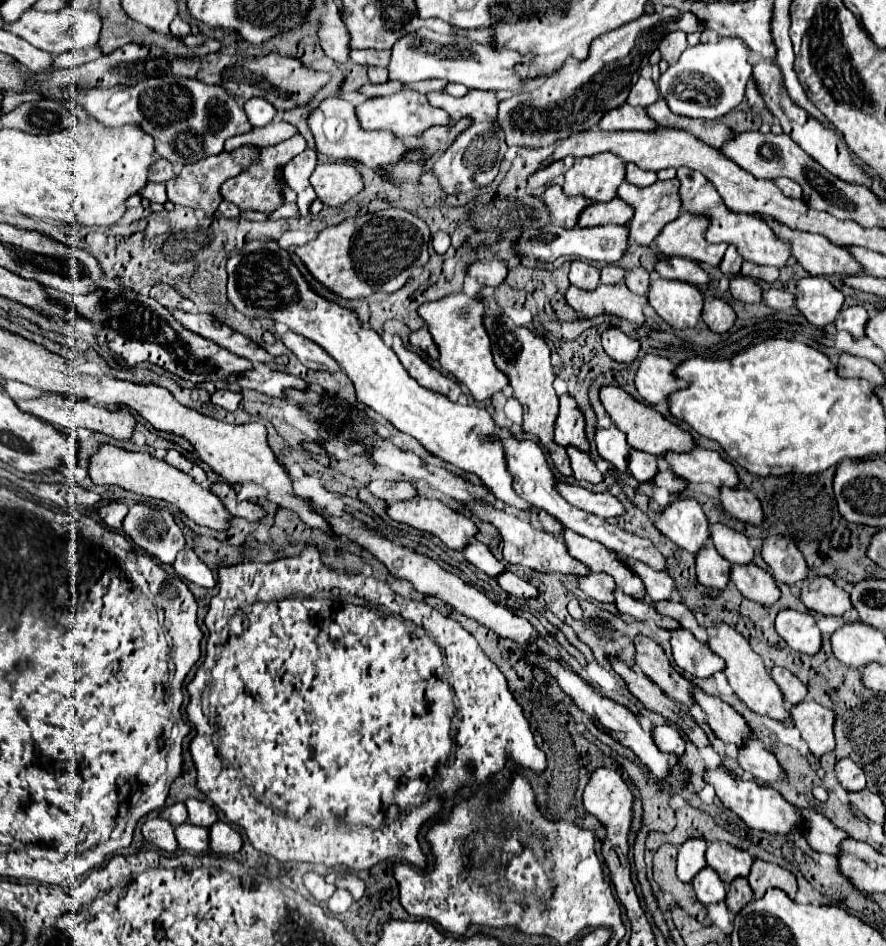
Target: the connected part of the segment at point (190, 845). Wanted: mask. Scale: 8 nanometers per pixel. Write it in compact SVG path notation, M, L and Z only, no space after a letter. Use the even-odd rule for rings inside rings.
M181 823L175 827L175 837L181 851L201 853L209 847L209 829L191 823Z

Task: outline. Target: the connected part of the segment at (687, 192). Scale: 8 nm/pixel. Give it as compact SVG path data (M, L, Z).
M681 167L681 169L677 169L677 179L681 181L681 187L679 187L681 211L695 213L695 215L701 215L701 217L709 219L709 227L705 231L707 243L729 243L729 245L735 245L739 255L745 261L753 261L757 265L783 267L787 263L787 259L791 257L789 243L779 241L773 235L773 231L761 219L757 219L753 215L747 215L747 213L729 211L725 207L725 203L721 203L721 197L717 195L717 189L699 171L691 171L687 167Z

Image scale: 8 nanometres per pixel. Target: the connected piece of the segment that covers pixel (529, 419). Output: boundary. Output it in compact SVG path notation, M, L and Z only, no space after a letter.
M485 315L483 327L491 339L495 365L509 377L509 385L513 387L513 397L523 405L523 429L539 437L541 445L549 451L557 471L569 477L571 467L569 467L569 457L565 453L565 447L557 447L557 443L553 443L553 423L557 419L559 397L553 389L555 375L553 375L551 351L547 343L541 337L533 335L529 329L515 325L507 315Z

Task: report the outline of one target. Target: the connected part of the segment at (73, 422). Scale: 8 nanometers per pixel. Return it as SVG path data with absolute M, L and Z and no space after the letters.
M43 393L35 399L27 399L27 401L15 401L17 407L21 407L21 411L25 413L31 413L31 415L37 415L39 419L51 423L51 425L61 425L61 427L67 427L67 429L77 429L77 427L85 427L89 431L99 431L99 433L105 433L109 437L115 437L119 441L127 441L131 439L131 433L133 433L133 425L135 425L135 419L133 415L129 413L129 409L105 409L105 407L97 407L97 405L89 405L87 401L77 401L73 397L67 397L67 395L57 395L57 393Z

